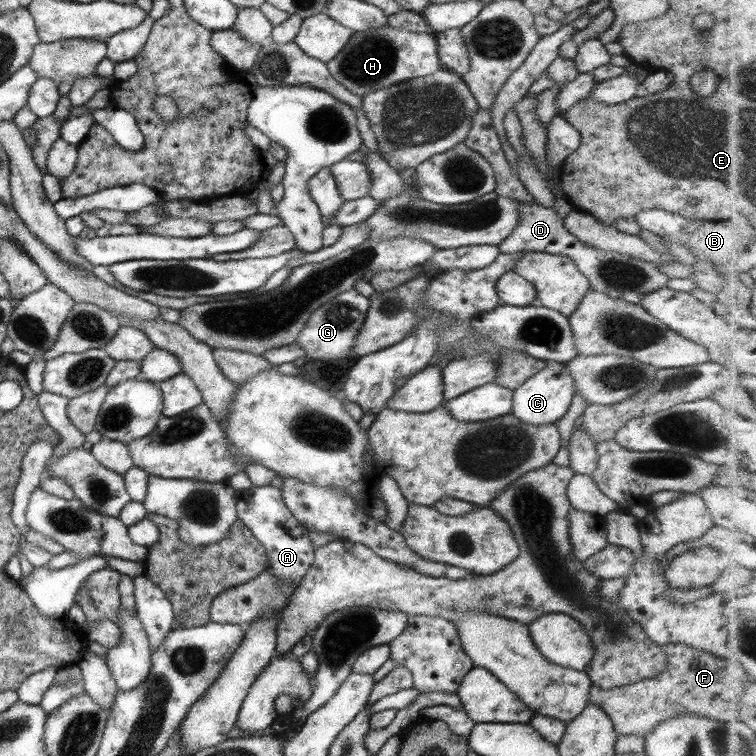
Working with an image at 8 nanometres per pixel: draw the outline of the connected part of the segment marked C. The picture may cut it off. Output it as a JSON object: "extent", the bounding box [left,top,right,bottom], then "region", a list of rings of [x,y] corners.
{"extent":[510,362,573,426],"region":[[[548,362],[513,391],[510,414],[532,426],[556,423],[567,412],[573,394],[573,379],[567,373],[565,363]]]}

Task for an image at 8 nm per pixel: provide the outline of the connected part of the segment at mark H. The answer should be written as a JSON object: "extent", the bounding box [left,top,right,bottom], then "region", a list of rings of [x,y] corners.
{"extent":[325,25,441,98],"region":[[[385,25],[379,29],[352,33],[344,48],[325,66],[335,82],[351,94],[363,98],[363,95],[375,89],[387,88],[395,82],[434,74],[441,67],[436,50],[435,35],[430,30],[415,33]]]}

